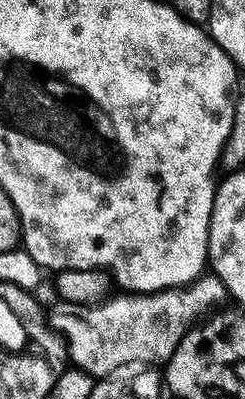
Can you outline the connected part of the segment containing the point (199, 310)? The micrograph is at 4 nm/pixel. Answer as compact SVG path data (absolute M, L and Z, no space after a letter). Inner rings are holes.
M205 273L184 287L150 293L121 293L118 299L110 297L91 307L57 301L53 308L48 308L47 318L50 327L64 339L67 359L72 366L94 377L109 377L120 372L117 371L120 367L168 364L185 334L214 309L220 308L220 303L226 299L227 292L217 276Z

